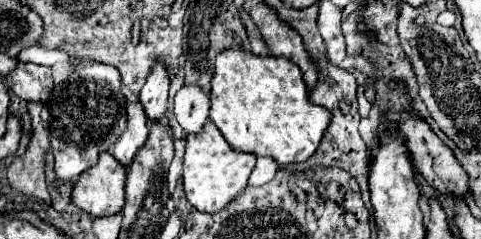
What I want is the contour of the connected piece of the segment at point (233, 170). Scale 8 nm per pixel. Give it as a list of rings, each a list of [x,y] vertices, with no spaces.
[[[206,123],[198,135],[186,137],[184,151],[184,189],[188,201],[206,213],[222,211],[230,201],[234,201],[248,185],[248,177],[256,165],[256,157],[252,153],[232,149],[218,127],[214,123]]]

